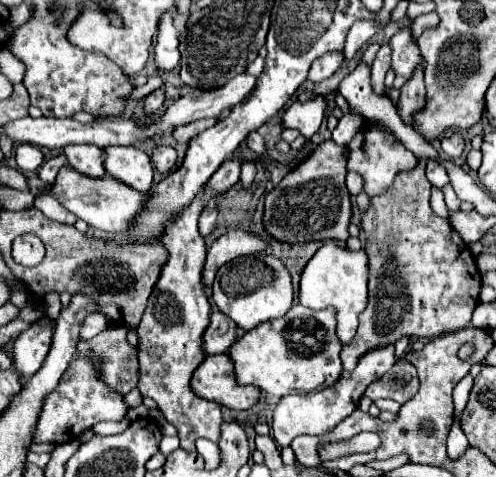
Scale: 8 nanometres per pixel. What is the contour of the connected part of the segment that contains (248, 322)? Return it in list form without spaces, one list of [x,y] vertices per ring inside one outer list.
[[[244,255],[232,259],[218,269],[212,299],[222,313],[226,313],[240,329],[252,329],[262,321],[282,317],[292,307],[292,277],[288,269],[272,255]]]

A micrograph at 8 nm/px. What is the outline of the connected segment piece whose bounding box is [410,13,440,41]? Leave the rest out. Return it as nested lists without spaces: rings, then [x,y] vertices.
[[[428,13],[428,15],[420,15],[420,17],[416,17],[416,19],[412,21],[412,27],[410,27],[412,37],[418,41],[418,37],[422,35],[422,31],[424,31],[424,29],[438,27],[438,23],[440,23],[440,19],[438,19],[438,15],[436,15],[436,13]]]

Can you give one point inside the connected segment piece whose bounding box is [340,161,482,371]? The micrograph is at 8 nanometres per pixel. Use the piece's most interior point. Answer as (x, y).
(424, 282)

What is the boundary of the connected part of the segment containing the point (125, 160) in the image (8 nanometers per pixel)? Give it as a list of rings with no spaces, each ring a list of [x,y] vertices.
[[[112,145],[104,149],[106,173],[138,191],[152,187],[152,163],[150,157],[136,147]]]

